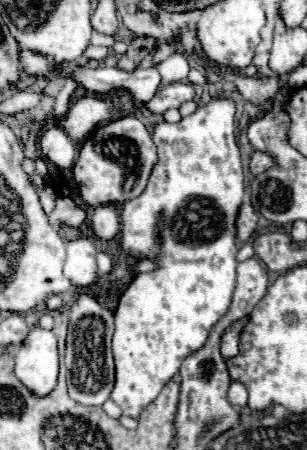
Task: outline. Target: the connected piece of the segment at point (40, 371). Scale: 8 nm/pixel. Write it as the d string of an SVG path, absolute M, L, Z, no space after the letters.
M32 328L16 352L16 378L38 398L46 398L58 380L58 348L50 330Z

